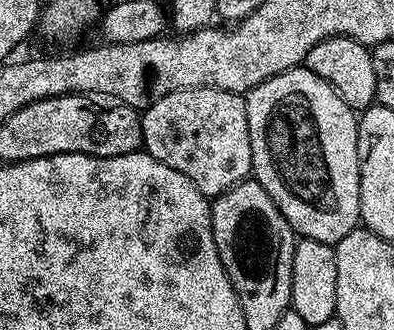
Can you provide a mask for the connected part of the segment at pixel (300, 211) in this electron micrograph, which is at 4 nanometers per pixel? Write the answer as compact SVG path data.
M304 66L292 68L283 74L275 74L267 78L259 86L252 88L245 96L247 106L247 126L251 134L251 162L253 163L252 175L271 194L275 206L287 218L289 225L293 227L298 237L323 242L324 244L336 245L344 236L351 234L351 230L358 227L361 219L361 195L359 194L359 158L357 157L357 121L358 113L343 102L343 98L323 78L316 76L311 69Z

